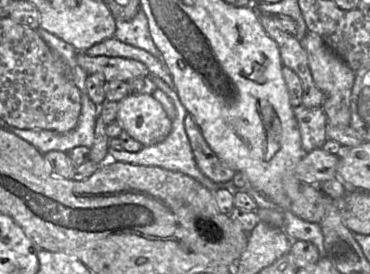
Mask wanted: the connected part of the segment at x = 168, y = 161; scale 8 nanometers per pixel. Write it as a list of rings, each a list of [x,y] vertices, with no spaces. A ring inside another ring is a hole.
[[[148,74],[148,76],[155,83],[157,88],[162,90],[172,100],[175,106],[176,116],[174,120],[172,120],[171,132],[162,142],[151,146],[143,146],[142,149],[138,152],[128,152],[126,150],[117,151],[109,147],[109,159],[142,166],[156,166],[166,170],[180,172],[194,178],[212,193],[215,193],[221,188],[231,190],[234,194],[238,192],[239,190],[232,184],[232,181],[223,184],[217,184],[211,181],[200,171],[194,159],[192,148],[185,131],[184,121],[186,115],[188,114],[186,108],[181,103],[176,90],[170,88],[161,78],[157,77],[156,75]]]

